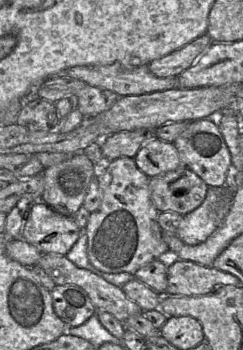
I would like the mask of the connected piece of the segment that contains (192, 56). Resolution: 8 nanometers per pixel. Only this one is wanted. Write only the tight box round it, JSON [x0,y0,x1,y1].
[148,34,212,78]

